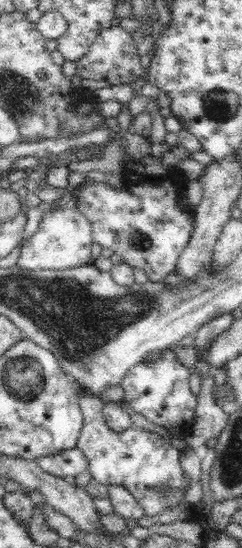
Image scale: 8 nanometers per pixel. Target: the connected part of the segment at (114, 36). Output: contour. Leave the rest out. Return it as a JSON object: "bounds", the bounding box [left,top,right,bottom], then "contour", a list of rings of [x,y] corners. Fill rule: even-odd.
{"bounds":[74,26,143,84],"contour":[[[112,26],[100,32],[95,43],[89,48],[86,56],[74,60],[76,65],[75,75],[81,79],[95,79],[108,81],[110,84],[134,82],[142,77],[143,71],[137,51],[137,42],[132,34],[121,26]]]}

